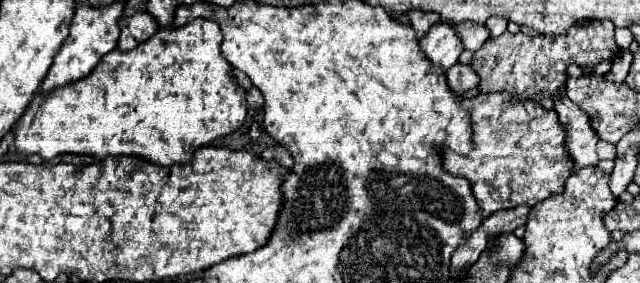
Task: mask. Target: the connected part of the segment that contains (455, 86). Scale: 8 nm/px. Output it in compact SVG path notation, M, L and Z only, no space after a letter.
M460 62L454 64L446 72L446 78L448 78L448 86L452 88L454 94L462 94L462 92L478 86L478 74L470 66L460 64Z

